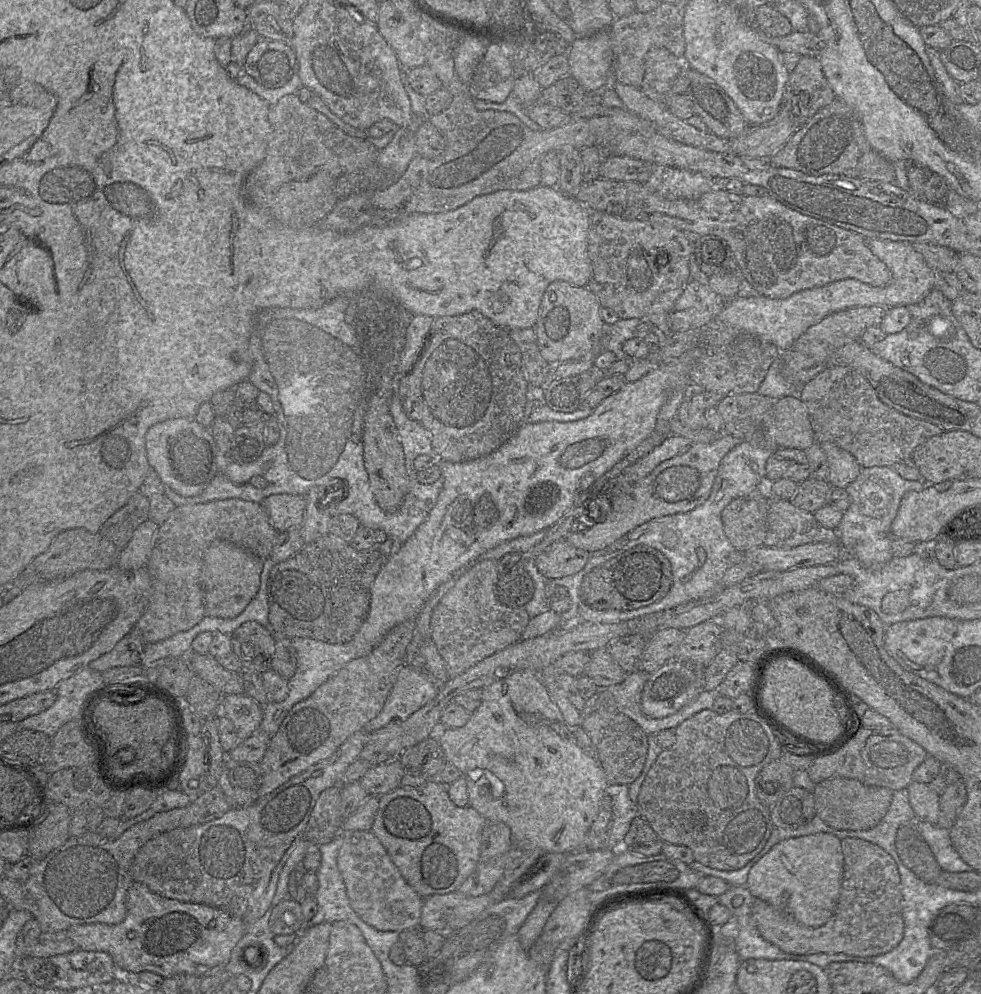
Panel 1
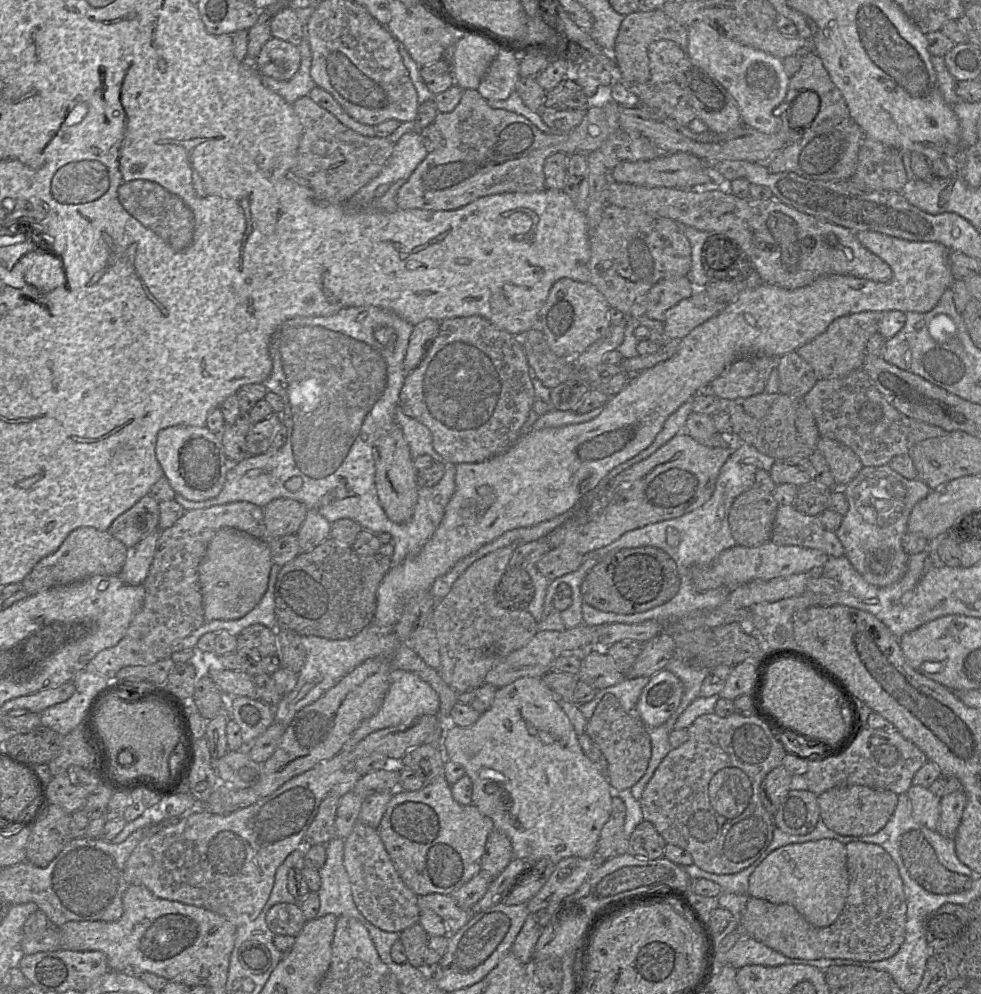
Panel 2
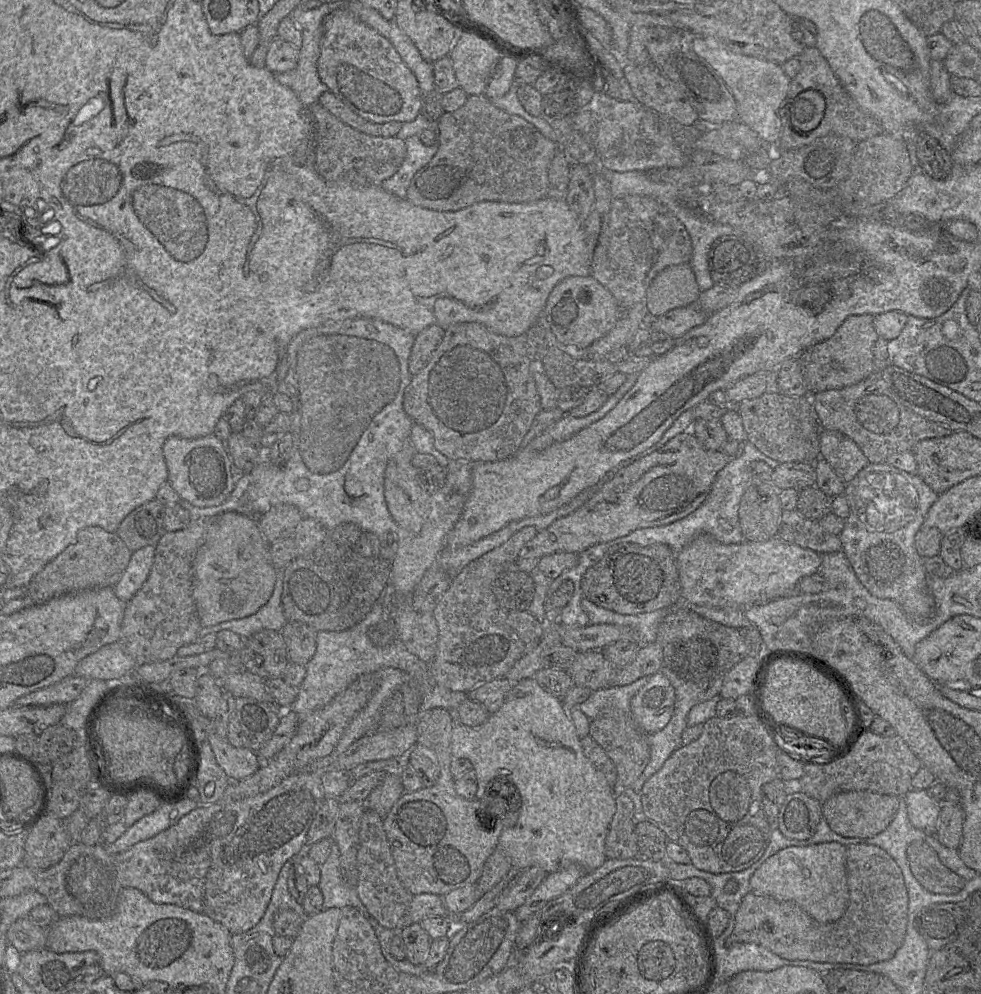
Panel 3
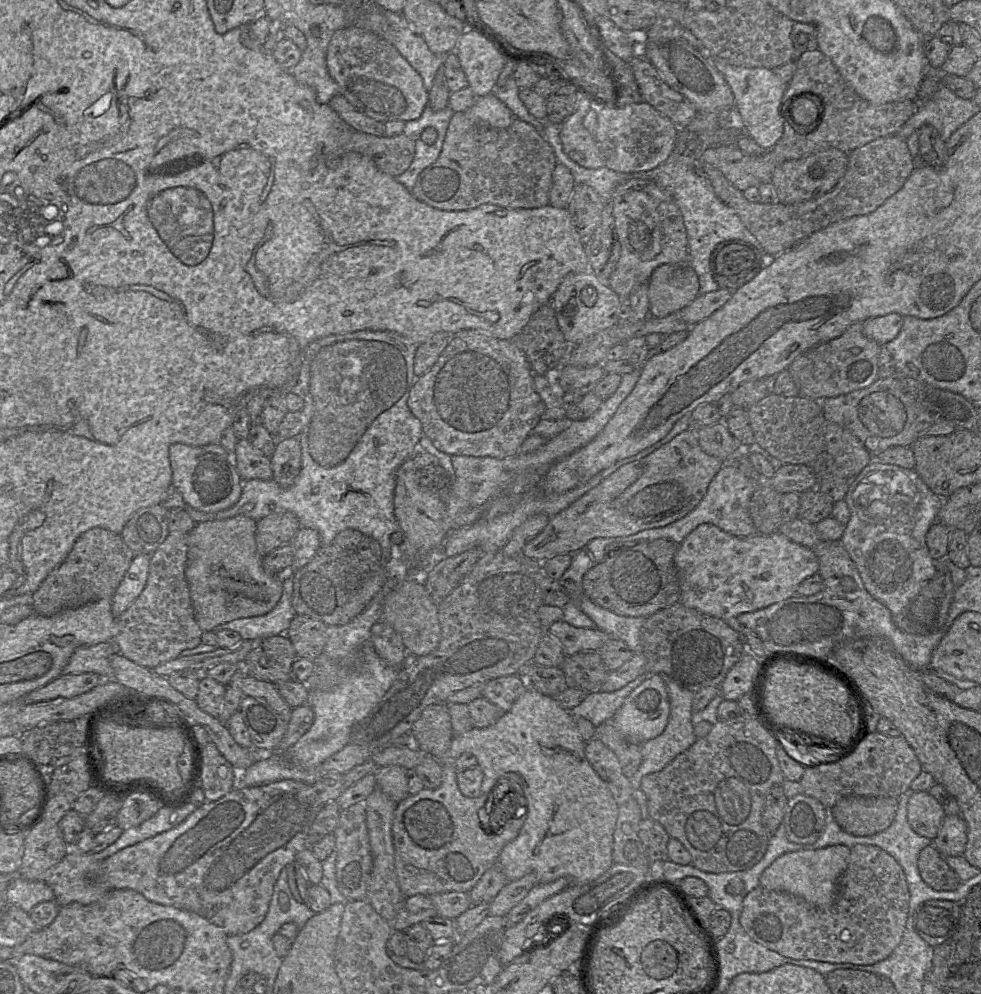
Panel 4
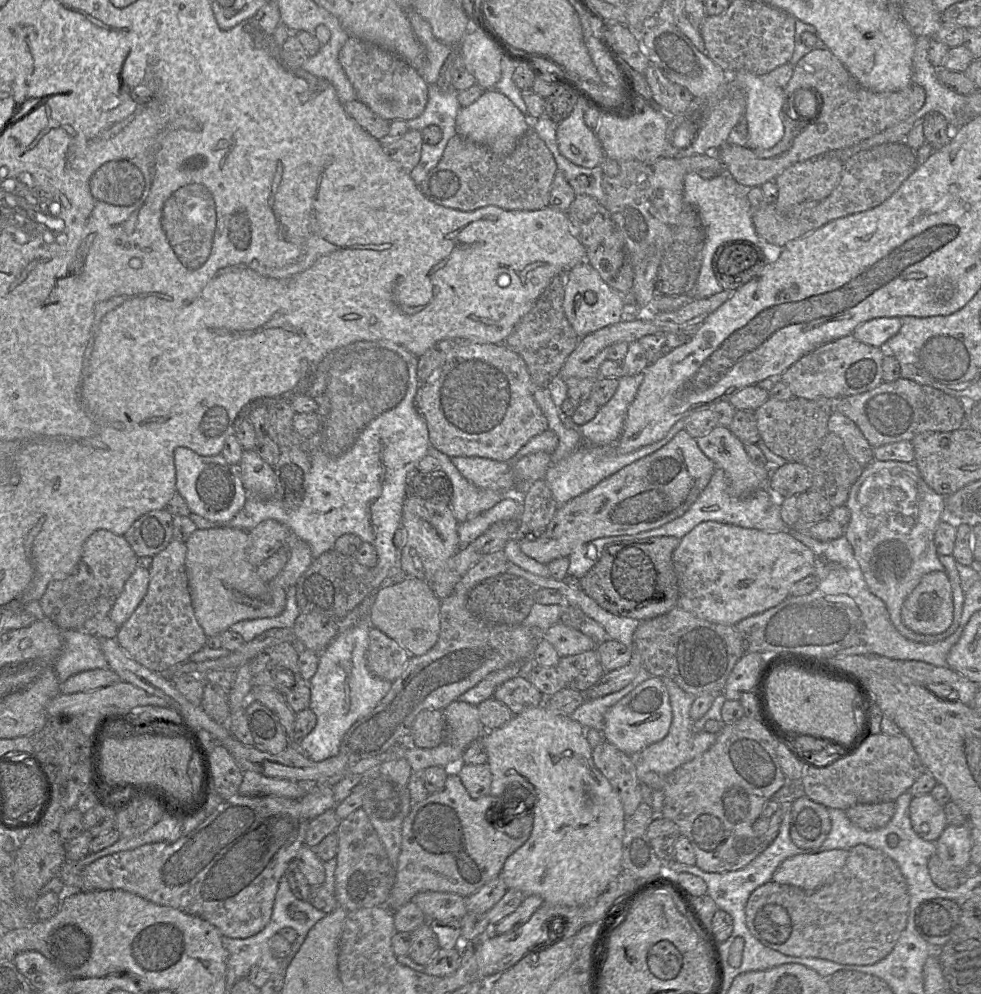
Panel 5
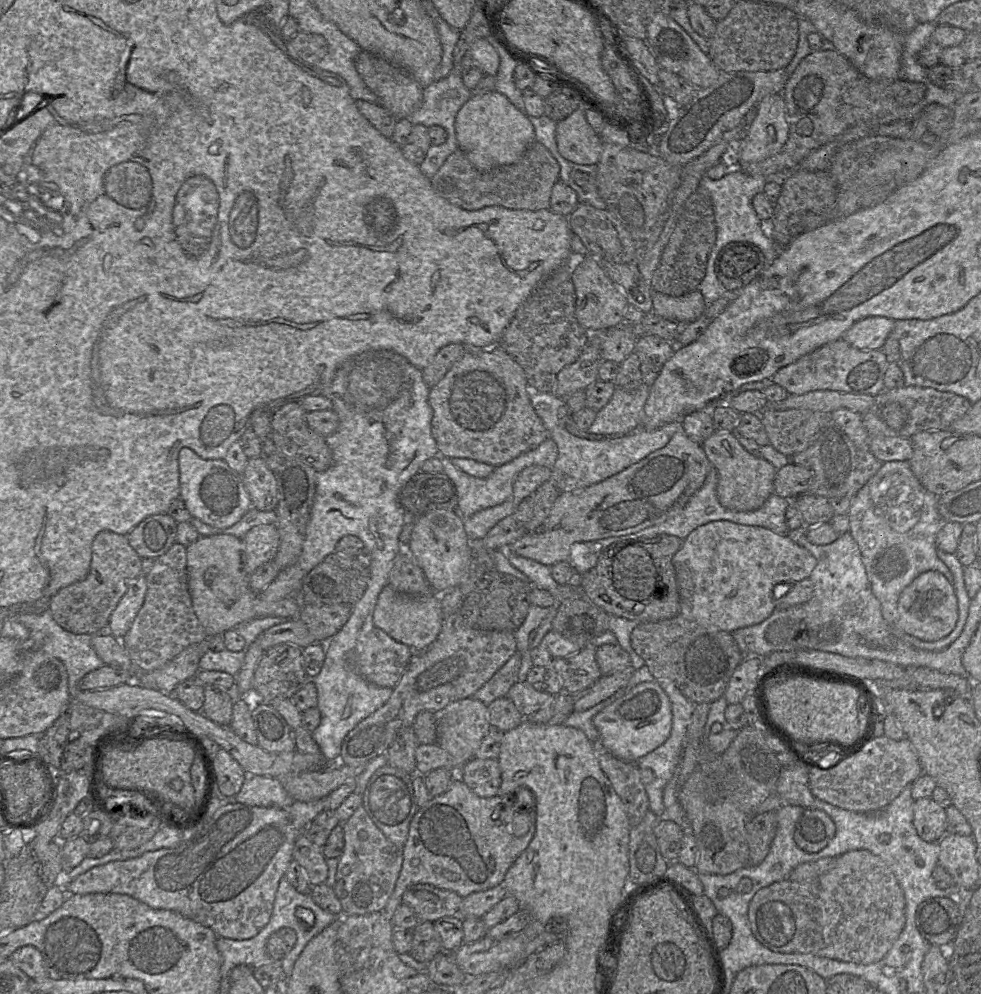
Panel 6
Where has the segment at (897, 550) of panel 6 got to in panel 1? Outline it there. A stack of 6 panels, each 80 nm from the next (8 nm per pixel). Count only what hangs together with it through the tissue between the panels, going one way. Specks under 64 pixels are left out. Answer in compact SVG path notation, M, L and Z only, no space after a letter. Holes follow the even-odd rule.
M891 467L863 468L857 479L845 490L850 496L850 506L836 528L838 540L851 557L864 567L877 570L894 558L892 551L891 524L897 514L903 496L910 491L922 491L926 484L922 481L903 479Z

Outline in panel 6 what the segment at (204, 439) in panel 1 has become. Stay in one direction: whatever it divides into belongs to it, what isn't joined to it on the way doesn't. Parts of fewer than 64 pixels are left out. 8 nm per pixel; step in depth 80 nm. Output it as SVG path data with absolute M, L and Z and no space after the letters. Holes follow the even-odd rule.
M183 447L178 453L180 498L192 517L215 528L229 528L252 507L242 475L231 469L224 459L202 459L193 450Z

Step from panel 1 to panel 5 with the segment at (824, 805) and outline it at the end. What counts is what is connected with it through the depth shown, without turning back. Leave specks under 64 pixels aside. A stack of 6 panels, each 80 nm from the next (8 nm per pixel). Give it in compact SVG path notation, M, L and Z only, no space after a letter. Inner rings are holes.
M895 802L860 803L844 811L854 825L864 830L873 830L884 826L891 819L895 811Z

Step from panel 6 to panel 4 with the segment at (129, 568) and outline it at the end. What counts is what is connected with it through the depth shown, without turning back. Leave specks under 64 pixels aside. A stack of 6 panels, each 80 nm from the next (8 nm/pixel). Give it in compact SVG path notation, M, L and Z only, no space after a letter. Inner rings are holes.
M94 527L83 532L75 541L66 559L55 568L32 594L34 612L52 616L67 608L76 608L101 599L112 599L135 554L119 534L107 529Z

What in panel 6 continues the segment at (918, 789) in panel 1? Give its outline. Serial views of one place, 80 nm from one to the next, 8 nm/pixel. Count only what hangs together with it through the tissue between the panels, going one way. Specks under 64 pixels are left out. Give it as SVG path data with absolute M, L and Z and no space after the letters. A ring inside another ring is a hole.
M931 797L913 801L912 823L918 836L927 842L939 842L946 833L945 808Z

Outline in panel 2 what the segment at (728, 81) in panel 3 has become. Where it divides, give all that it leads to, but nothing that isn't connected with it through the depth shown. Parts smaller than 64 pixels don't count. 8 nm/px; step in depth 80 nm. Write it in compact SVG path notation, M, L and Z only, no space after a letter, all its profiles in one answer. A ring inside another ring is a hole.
M705 22L693 23L687 28L687 33L687 56L712 74L731 94L740 110L743 125L765 134L778 132L778 107L786 97L790 82L782 59L733 41Z

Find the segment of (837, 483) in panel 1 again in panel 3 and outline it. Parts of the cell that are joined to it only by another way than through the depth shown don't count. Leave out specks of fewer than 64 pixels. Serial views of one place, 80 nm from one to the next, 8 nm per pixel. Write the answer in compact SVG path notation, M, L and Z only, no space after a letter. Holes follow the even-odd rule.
M822 430L820 433L820 457L830 464L846 484L869 464L851 438L833 430Z

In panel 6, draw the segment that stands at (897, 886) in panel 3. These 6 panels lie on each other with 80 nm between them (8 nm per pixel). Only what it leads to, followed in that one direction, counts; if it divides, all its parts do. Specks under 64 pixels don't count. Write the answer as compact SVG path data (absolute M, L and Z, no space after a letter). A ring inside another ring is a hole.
M868 850L838 856L835 866L811 881L776 881L759 889L748 906L754 937L781 953L803 953L855 964L881 960L905 924L905 898L888 865Z

